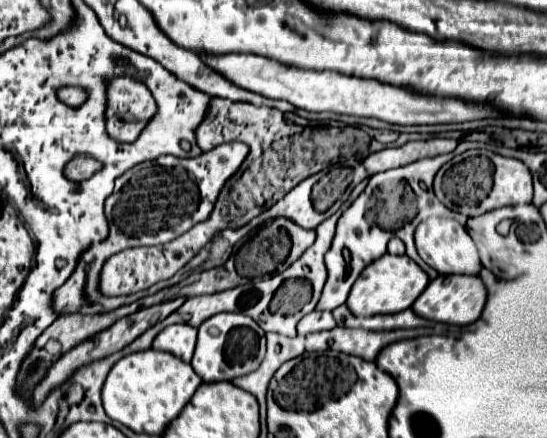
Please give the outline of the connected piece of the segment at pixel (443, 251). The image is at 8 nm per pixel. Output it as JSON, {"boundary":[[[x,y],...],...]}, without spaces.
{"boundary":[[[430,217],[422,221],[416,229],[416,249],[418,255],[440,275],[478,275],[478,271],[482,269],[474,241],[470,239],[466,227],[454,219]]]}

